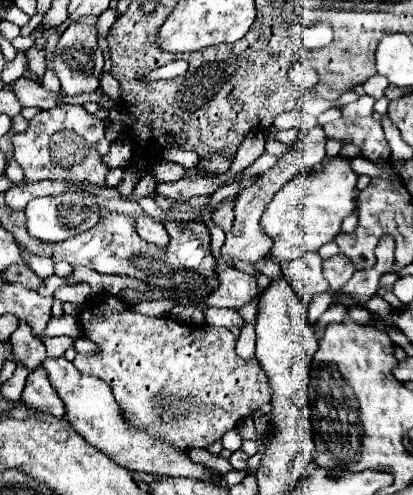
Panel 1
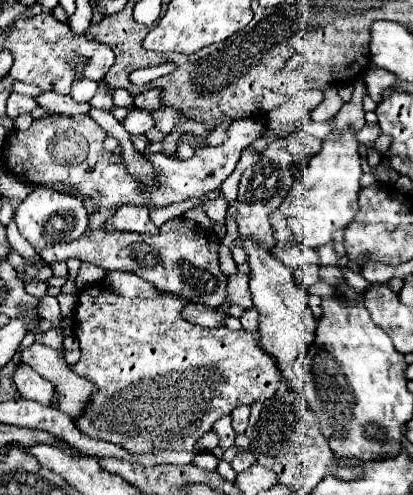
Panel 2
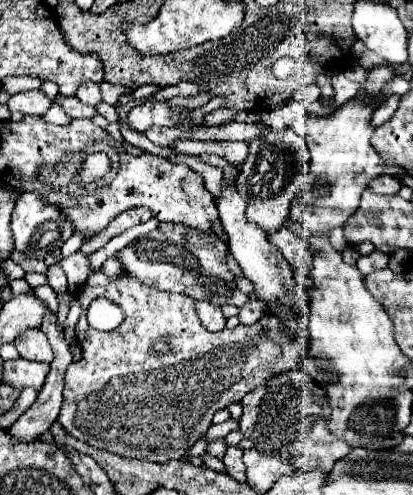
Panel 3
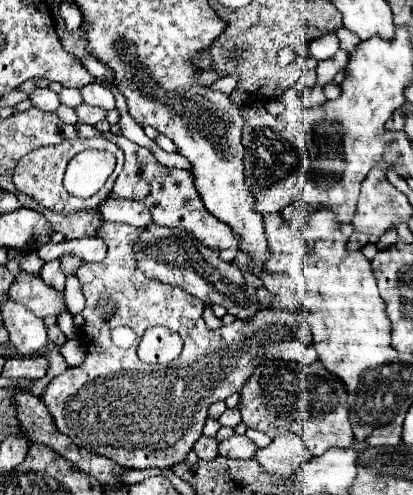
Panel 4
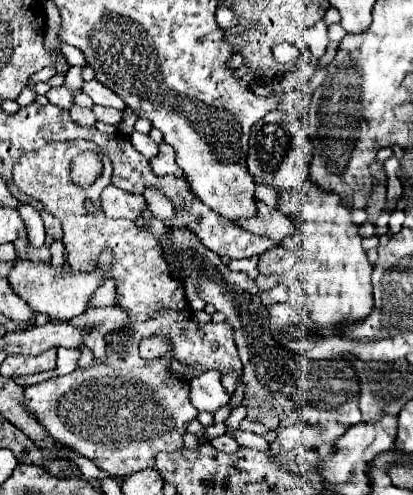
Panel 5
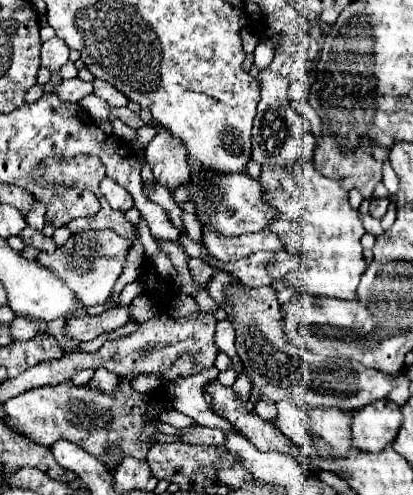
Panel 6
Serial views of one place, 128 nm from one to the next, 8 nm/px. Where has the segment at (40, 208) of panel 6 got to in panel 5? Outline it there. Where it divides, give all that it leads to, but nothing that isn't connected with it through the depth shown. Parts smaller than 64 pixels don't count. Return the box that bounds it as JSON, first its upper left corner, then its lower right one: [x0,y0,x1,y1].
[18,204,44,246]

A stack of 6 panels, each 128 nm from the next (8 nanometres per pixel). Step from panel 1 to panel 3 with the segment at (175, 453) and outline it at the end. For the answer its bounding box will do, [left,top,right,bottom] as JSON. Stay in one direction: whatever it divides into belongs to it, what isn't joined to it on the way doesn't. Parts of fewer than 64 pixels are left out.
[14,328,54,364]

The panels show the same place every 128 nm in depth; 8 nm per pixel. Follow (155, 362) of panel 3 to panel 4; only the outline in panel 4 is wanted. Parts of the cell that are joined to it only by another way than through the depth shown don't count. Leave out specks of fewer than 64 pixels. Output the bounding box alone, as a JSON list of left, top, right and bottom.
[42,222,314,470]

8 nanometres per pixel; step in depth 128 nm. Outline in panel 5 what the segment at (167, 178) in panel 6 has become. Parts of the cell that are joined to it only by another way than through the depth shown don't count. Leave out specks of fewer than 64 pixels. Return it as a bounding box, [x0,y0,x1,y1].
[150,142,184,176]

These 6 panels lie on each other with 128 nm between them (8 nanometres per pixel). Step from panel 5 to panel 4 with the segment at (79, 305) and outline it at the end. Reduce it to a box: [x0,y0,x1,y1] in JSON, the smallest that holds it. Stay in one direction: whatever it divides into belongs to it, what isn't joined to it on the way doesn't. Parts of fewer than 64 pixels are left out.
[10,272,66,318]

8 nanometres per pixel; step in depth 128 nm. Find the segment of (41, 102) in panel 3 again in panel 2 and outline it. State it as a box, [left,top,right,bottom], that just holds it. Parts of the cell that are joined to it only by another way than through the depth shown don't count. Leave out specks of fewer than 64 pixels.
[6,94,36,120]

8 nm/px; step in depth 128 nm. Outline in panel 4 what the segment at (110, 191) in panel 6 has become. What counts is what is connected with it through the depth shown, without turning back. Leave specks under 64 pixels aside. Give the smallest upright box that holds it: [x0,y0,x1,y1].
[100,198,152,228]

